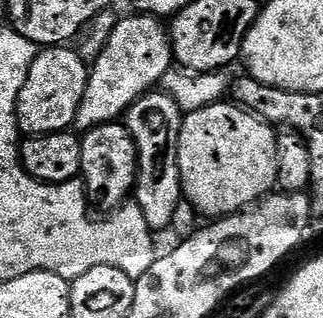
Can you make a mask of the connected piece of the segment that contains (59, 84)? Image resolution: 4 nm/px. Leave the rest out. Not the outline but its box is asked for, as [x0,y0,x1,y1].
[17,45,90,136]

